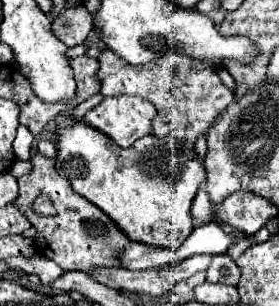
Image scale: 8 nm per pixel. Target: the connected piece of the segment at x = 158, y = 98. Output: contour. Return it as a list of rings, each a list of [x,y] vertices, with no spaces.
[[[104,49],[98,61],[100,61],[100,71],[98,71],[100,93],[106,97],[138,95],[154,103],[158,115],[154,117],[152,133],[160,139],[174,137],[184,147],[194,147],[196,139],[206,135],[208,127],[216,123],[236,101],[234,93],[222,85],[218,73],[206,71],[206,67],[202,67],[200,58],[166,51],[162,59],[148,63],[144,67],[134,67],[114,51]]]

